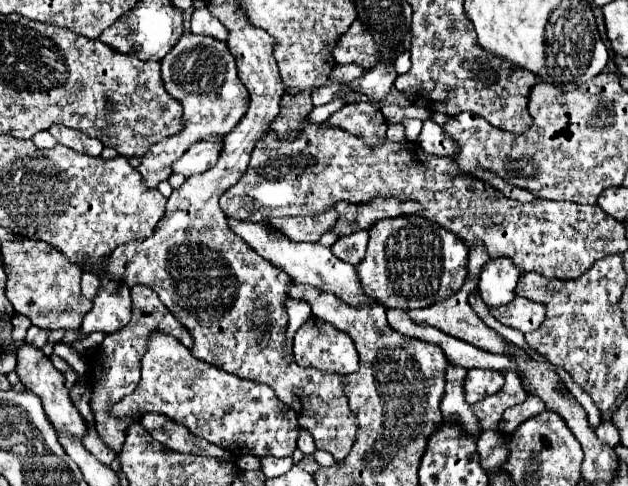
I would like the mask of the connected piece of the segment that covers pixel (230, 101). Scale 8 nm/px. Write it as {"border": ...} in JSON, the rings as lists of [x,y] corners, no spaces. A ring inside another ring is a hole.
{"border":[[[183,33],[177,45],[163,57],[161,75],[165,81],[165,89],[171,97],[175,97],[183,105],[183,121],[185,127],[181,133],[167,137],[153,145],[145,157],[141,157],[141,165],[137,171],[143,177],[147,189],[157,189],[157,185],[171,175],[171,165],[199,139],[207,139],[211,135],[225,137],[233,127],[241,121],[249,105],[249,93],[241,79],[237,77],[237,65],[233,53],[227,43],[217,41],[213,37]]]}

